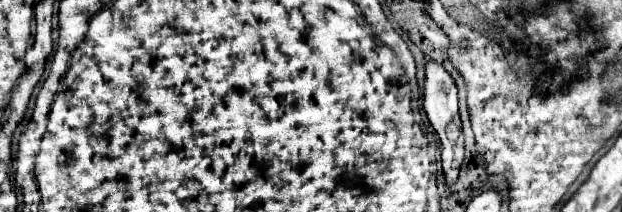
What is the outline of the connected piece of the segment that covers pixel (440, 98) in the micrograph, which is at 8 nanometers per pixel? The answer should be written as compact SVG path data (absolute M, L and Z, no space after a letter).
M435 60L425 62L425 92L423 92L423 110L427 112L427 118L435 132L441 138L441 160L443 160L443 172L447 178L447 184L451 186L459 176L459 166L463 162L463 134L461 134L461 120L457 110L457 86L451 78L451 74L437 64Z

